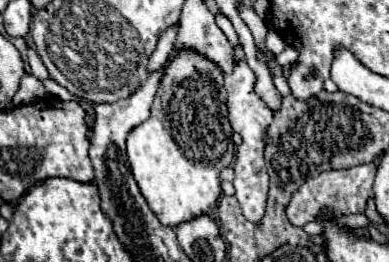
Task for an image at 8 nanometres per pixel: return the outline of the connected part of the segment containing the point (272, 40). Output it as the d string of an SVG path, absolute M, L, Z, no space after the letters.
M269 32L267 34L267 40L265 40L265 44L267 44L267 48L277 56L277 54L281 54L289 44L283 40L283 36L281 34L277 34L277 32Z

